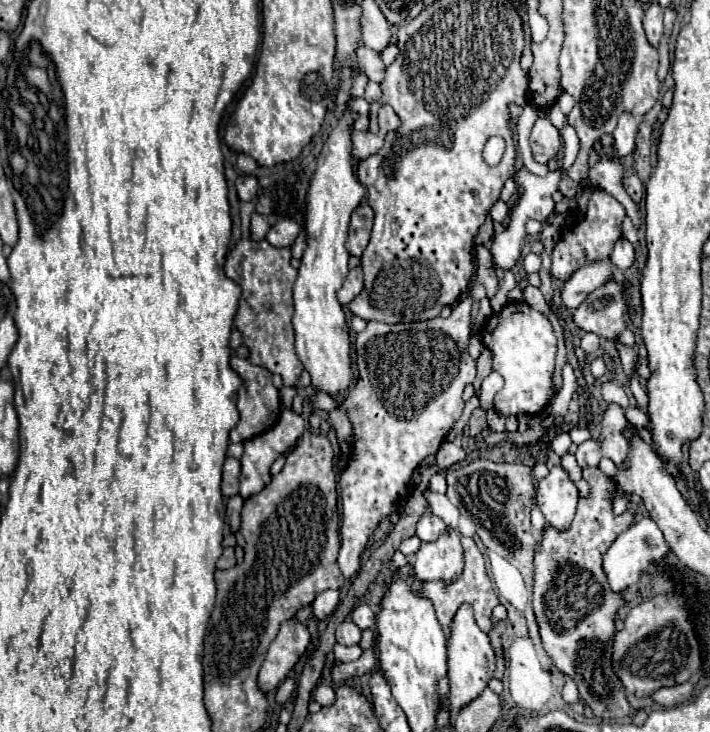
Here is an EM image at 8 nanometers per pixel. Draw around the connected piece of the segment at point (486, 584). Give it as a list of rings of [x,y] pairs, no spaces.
[[[462,535],[462,547],[464,547],[464,559],[466,559],[466,567],[464,567],[464,573],[458,581],[454,581],[452,585],[444,587],[442,581],[430,581],[430,583],[424,583],[418,591],[420,597],[426,597],[432,601],[434,609],[436,609],[436,617],[438,617],[438,623],[442,625],[444,629],[444,635],[446,639],[450,639],[450,623],[452,623],[452,617],[456,615],[458,607],[462,603],[470,603],[474,607],[474,617],[476,617],[476,623],[482,631],[490,631],[492,629],[492,609],[498,605],[498,597],[496,597],[496,591],[492,587],[492,581],[486,573],[486,563],[484,563],[484,555],[480,553],[480,549],[476,547],[474,539],[472,537],[466,537]]]

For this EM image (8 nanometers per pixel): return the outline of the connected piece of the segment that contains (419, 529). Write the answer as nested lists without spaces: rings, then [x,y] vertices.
[[[430,511],[424,513],[416,525],[416,535],[422,541],[436,541],[444,531],[446,531],[446,523],[440,517],[432,515]]]

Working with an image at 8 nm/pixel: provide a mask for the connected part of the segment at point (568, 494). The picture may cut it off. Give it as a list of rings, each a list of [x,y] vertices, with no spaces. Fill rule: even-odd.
[[[552,467],[536,489],[536,501],[550,527],[566,531],[576,513],[578,489],[562,467]]]

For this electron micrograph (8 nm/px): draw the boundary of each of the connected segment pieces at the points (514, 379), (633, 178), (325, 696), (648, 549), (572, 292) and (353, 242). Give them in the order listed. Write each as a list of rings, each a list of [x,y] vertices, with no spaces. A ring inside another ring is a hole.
[[[508,303],[500,313],[494,313],[480,329],[484,347],[492,353],[494,371],[504,377],[504,387],[494,397],[494,407],[504,415],[536,415],[554,395],[554,363],[556,335],[552,323],[526,303]]]
[[[634,173],[634,175],[628,175],[628,177],[624,177],[622,179],[622,185],[624,185],[624,189],[626,189],[626,193],[632,197],[632,201],[640,201],[642,197],[644,197],[644,185],[642,185],[642,181],[638,179],[638,175]]]
[[[320,683],[315,689],[314,697],[321,706],[329,707],[335,701],[335,691],[331,685]]]
[[[642,517],[636,525],[632,525],[630,529],[626,529],[612,545],[610,549],[604,553],[604,561],[602,561],[602,569],[606,573],[608,585],[612,591],[624,591],[626,587],[634,585],[640,579],[640,573],[646,571],[648,565],[652,565],[654,561],[662,559],[666,553],[670,551],[670,547],[664,541],[662,531],[658,529],[658,525],[654,523],[654,519],[650,517]]]
[[[602,259],[602,261],[594,261],[594,263],[586,263],[584,267],[580,267],[578,271],[574,271],[560,289],[560,297],[562,303],[568,309],[578,307],[588,293],[592,293],[598,285],[604,285],[606,281],[610,281],[614,275],[614,265],[610,259]]]
[[[362,203],[358,205],[358,209],[354,209],[352,219],[350,219],[348,241],[346,241],[346,249],[350,255],[360,257],[362,251],[366,249],[370,231],[372,231],[372,221],[374,221],[374,211],[368,203]]]

